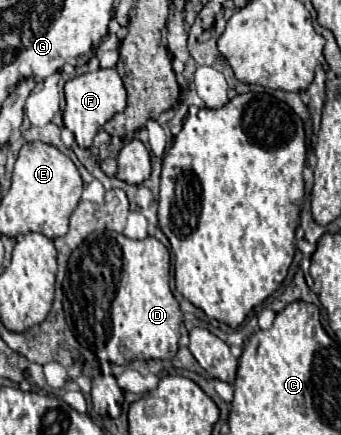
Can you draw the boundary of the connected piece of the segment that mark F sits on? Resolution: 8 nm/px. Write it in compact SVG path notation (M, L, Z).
M98 69L98 71L84 73L80 77L74 77L74 79L66 81L64 95L66 95L64 125L66 125L66 129L70 129L74 133L76 143L80 147L90 147L98 129L104 127L104 123L110 117L124 111L124 107L126 107L126 89L124 89L122 77L116 73L116 69Z

